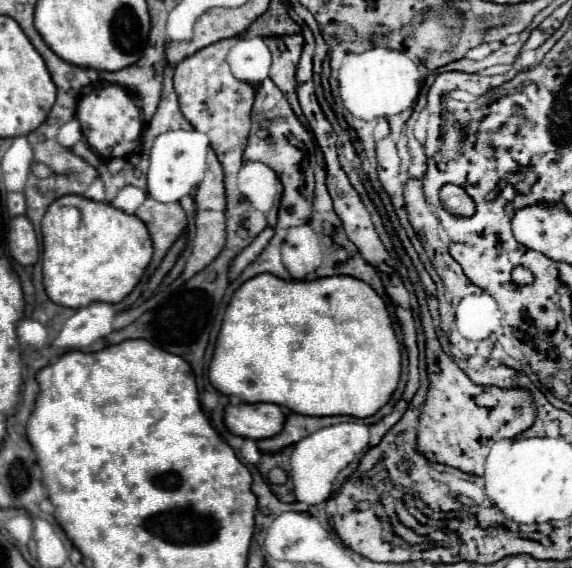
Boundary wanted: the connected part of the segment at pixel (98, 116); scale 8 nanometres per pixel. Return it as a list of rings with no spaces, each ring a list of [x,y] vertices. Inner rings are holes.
[[[102,84],[90,90],[78,104],[78,122],[82,126],[82,134],[88,144],[100,152],[104,158],[126,158],[140,146],[140,130],[142,130],[142,112],[130,92],[118,84]]]

